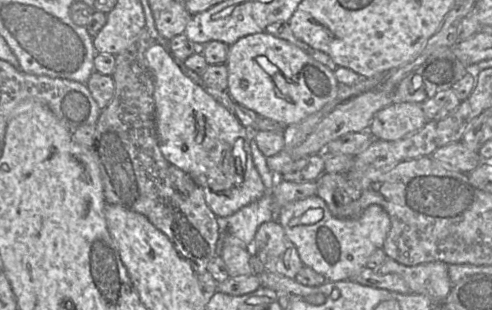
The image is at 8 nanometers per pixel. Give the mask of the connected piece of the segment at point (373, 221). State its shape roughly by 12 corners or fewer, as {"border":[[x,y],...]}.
{"border":[[317,195],[277,221],[303,265],[348,280],[383,247],[380,205],[337,218]]}

